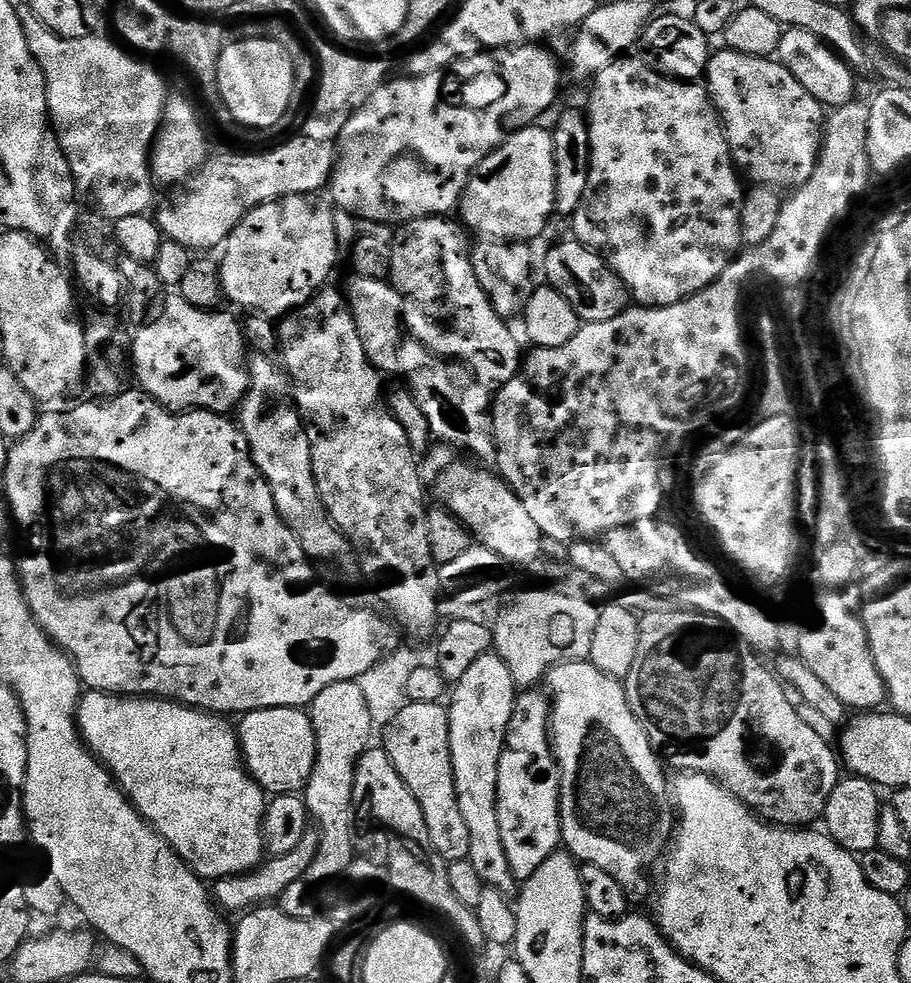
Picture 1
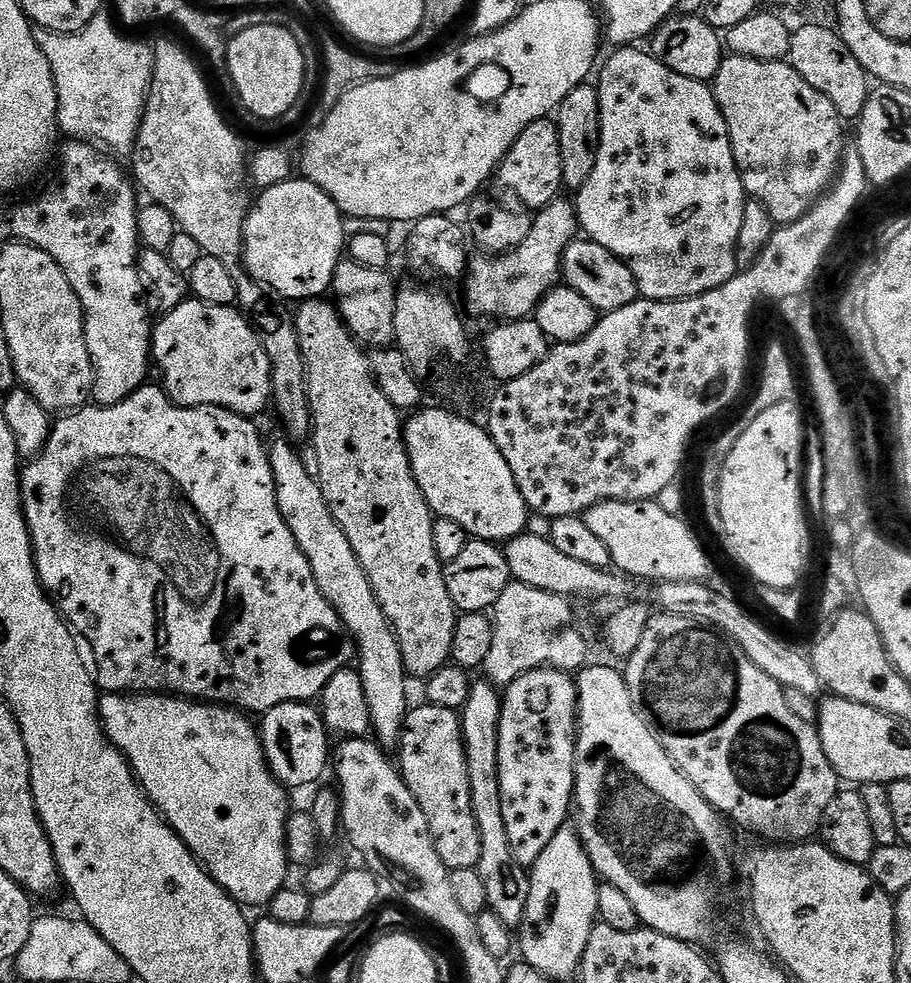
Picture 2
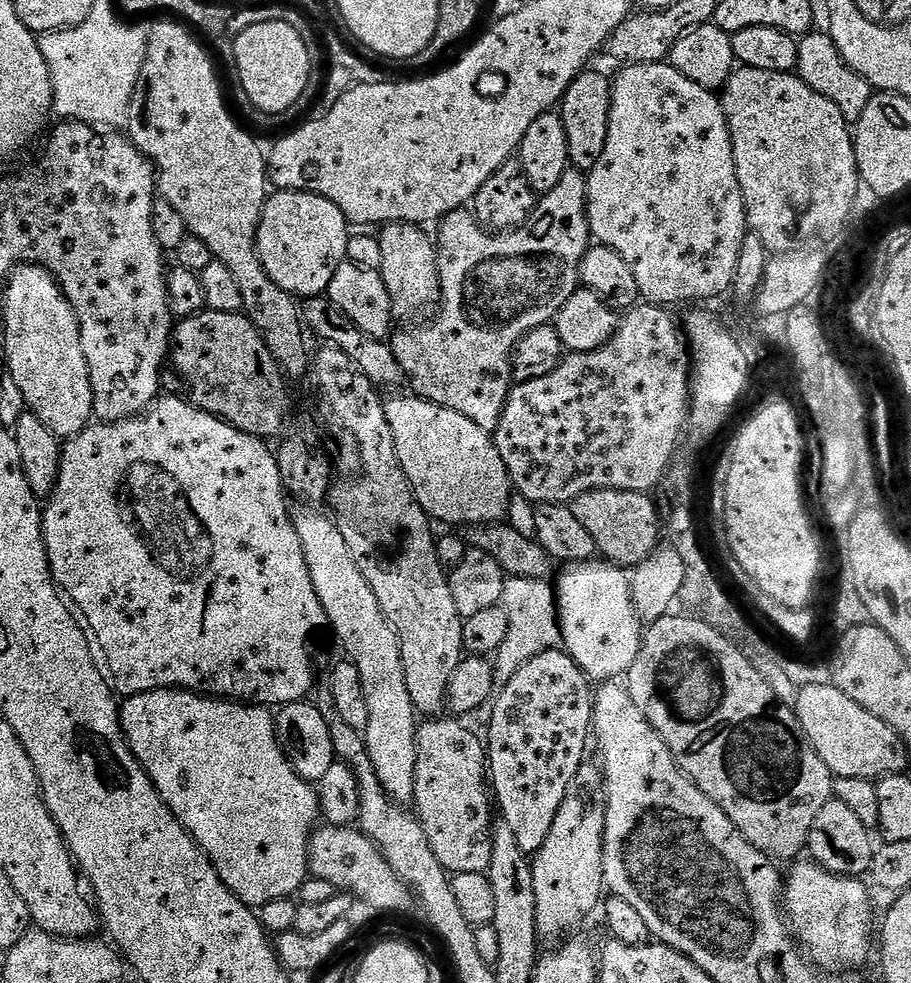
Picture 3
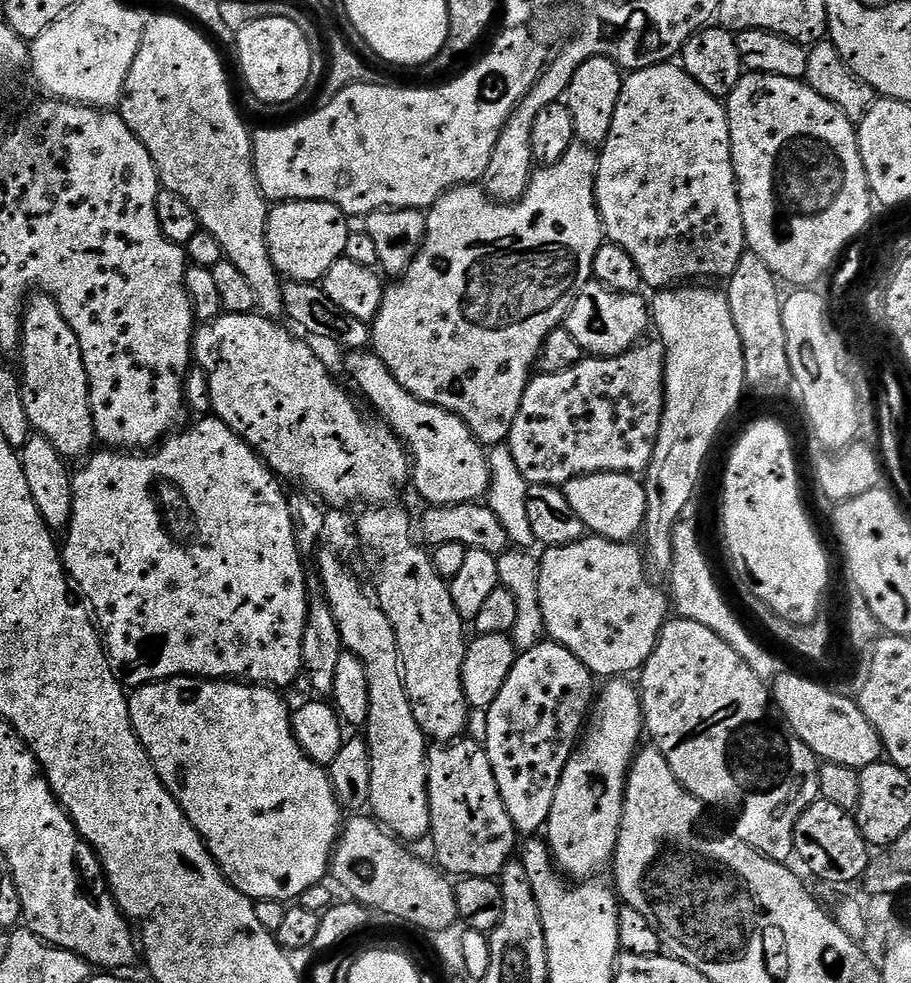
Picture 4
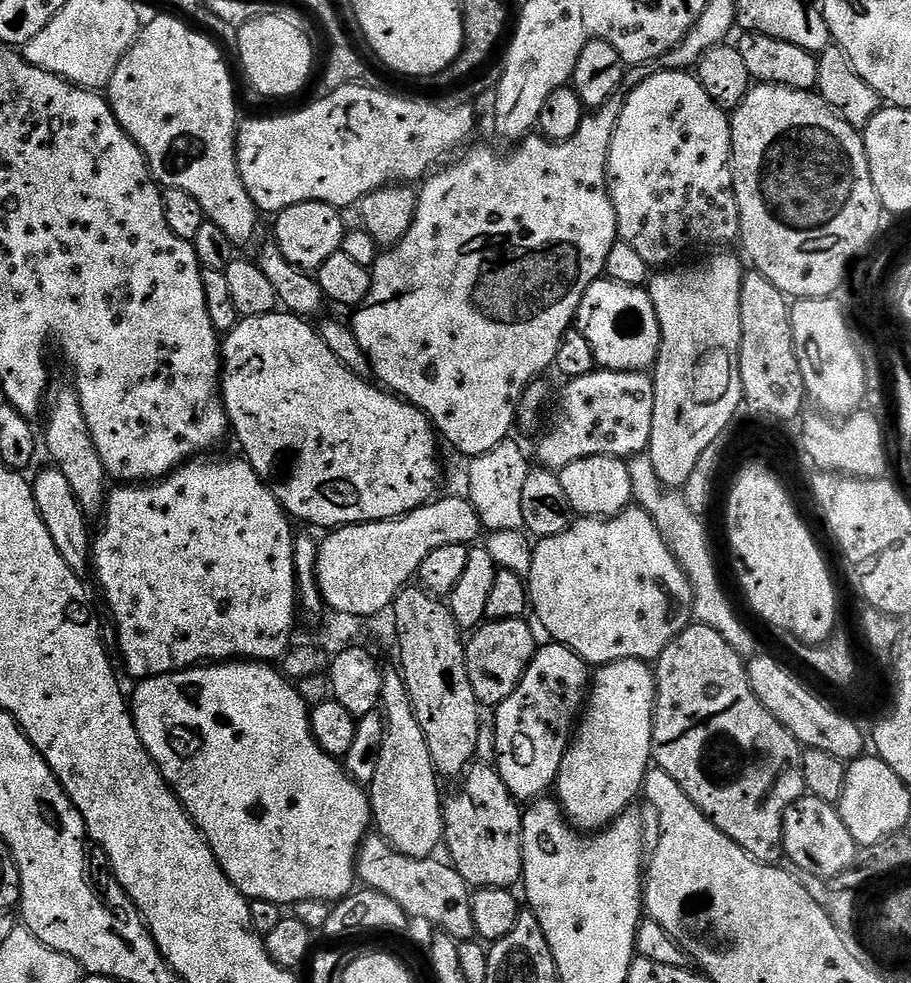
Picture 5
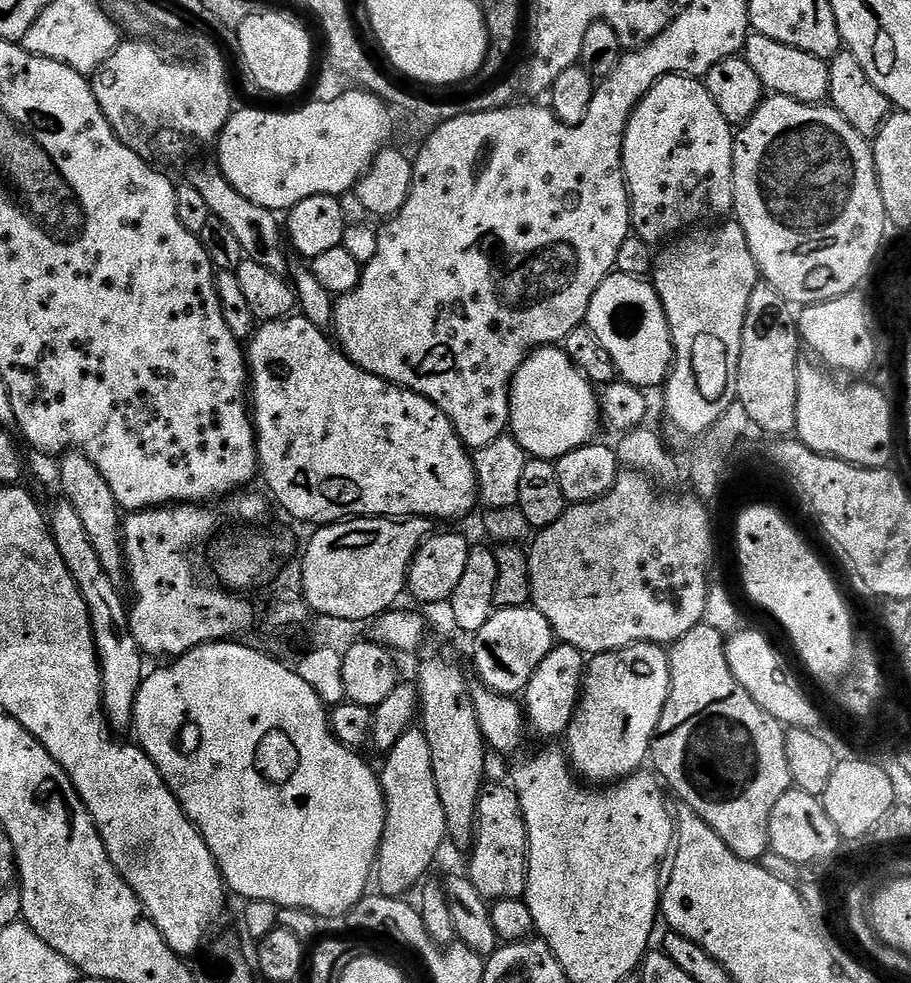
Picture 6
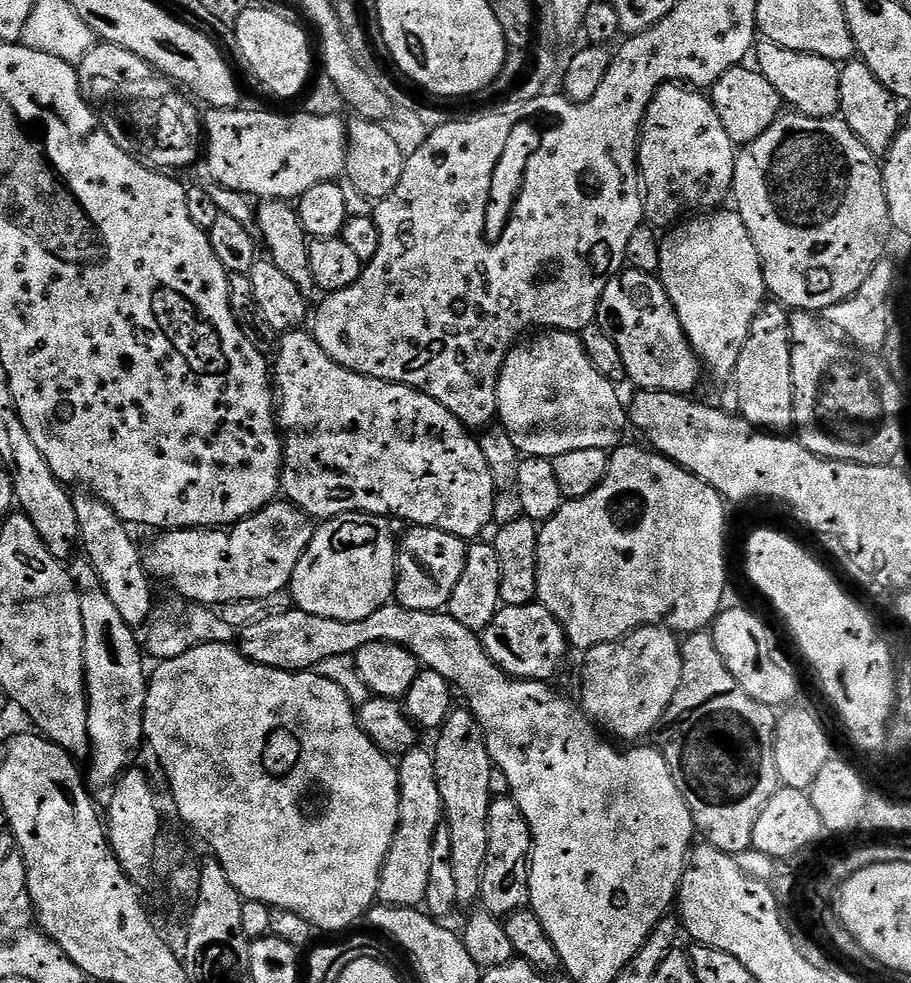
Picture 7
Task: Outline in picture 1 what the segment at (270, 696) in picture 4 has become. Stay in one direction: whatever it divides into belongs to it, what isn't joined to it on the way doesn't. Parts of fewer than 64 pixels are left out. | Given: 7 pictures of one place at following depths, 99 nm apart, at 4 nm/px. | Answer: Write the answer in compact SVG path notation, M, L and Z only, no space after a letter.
M91 690L85 691L83 695L80 697L80 707L76 709L76 722L80 726L80 735L85 744L87 744L88 748L92 752L92 755L96 757L97 760L100 761L101 764L104 765L105 768L108 769L109 772L112 773L112 779L116 781L117 784L120 785L120 789L123 790L125 796L128 797L128 801L134 805L136 809L140 812L140 817L145 820L145 822L150 825L150 827L157 832L157 834L162 837L165 842L168 843L172 849L175 850L176 853L182 859L186 861L188 867L192 869L193 872L196 873L197 876L200 877L201 880L205 882L215 882L218 880L225 880L228 876L243 876L249 872L256 871L257 868L260 867L262 861L265 859L266 853L264 850L264 809L266 807L266 793L263 788L261 788L260 783L256 781L253 776L250 775L247 768L244 766L244 762L242 759L242 753L240 751L240 738L235 727L232 728L227 724L225 717L220 714L213 714L210 712L205 712L199 708L189 708L187 704L177 704L171 700L162 700L159 698L129 698L126 696L114 696L107 692L94 692Z

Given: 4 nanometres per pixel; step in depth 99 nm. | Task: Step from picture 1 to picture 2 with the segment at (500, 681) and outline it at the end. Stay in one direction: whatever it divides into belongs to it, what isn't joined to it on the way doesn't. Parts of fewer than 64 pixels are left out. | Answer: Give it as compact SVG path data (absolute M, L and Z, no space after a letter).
M473 683L468 701L460 712L466 766L470 774L470 798L482 844L480 861L475 869L480 873L482 882L486 882L489 909L498 914L498 918L502 918L508 928L516 930L526 914L530 872L518 863L514 854L510 854L510 842L506 842L506 821L502 818L502 786L498 782L498 722L502 696L491 683L483 683Z

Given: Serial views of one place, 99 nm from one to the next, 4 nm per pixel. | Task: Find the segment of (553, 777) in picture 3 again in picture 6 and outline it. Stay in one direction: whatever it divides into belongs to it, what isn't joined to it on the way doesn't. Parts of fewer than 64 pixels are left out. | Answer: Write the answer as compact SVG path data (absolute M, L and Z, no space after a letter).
M557 643L550 654L542 658L542 666L538 666L534 678L530 678L522 693L522 707L538 735L563 737L567 733L568 723L576 715L585 667L585 653L569 644Z

